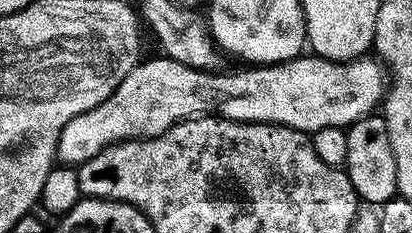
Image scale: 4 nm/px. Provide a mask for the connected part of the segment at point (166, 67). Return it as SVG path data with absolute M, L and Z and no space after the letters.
M302 54L294 60L266 66L239 66L236 72L222 70L203 71L191 69L181 62L171 59L144 59L93 110L85 110L85 114L77 114L61 130L58 159L67 166L78 166L93 158L93 154L101 154L105 146L116 144L122 140L148 140L154 136L168 132L173 125L182 120L190 120L193 116L224 116L230 120L248 120L258 124L284 124L298 132L314 134L322 128L346 129L356 124L362 116L372 115L382 105L389 87L389 73L378 59L370 55L357 60L324 60L322 56Z

